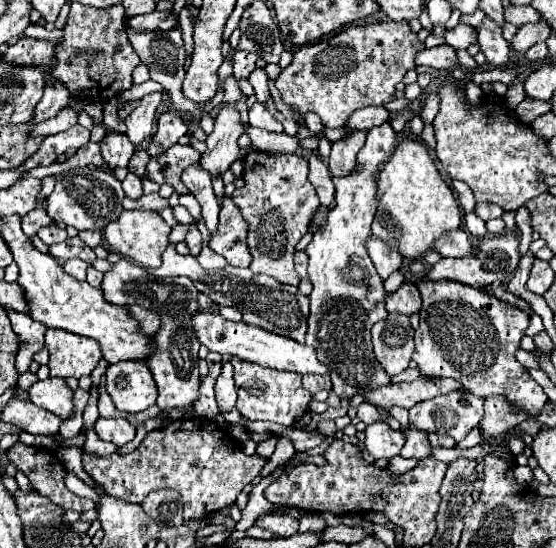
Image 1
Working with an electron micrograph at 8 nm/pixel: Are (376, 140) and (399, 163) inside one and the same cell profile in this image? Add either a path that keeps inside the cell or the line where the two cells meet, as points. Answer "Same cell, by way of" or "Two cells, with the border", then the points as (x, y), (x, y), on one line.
Two cells, with the border (372, 234), (372, 222), (377, 210), (376, 178), (379, 174), (380, 166), (385, 161), (388, 161), (391, 158), (391, 155), (393, 155), (399, 140)

